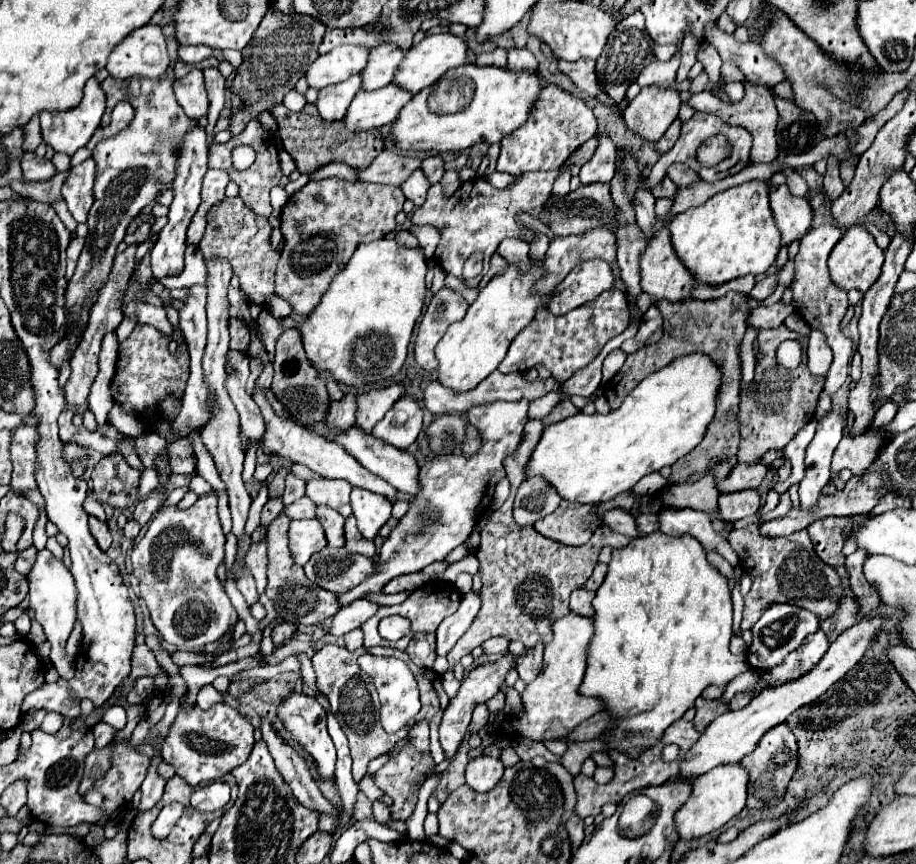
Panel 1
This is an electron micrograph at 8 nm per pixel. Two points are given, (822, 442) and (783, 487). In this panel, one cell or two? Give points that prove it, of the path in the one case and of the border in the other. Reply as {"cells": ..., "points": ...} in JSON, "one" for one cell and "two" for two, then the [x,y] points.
{"cells":"two","points":[[799,485],[806,473],[804,456],[809,443],[811,443],[815,436],[818,420]]}

